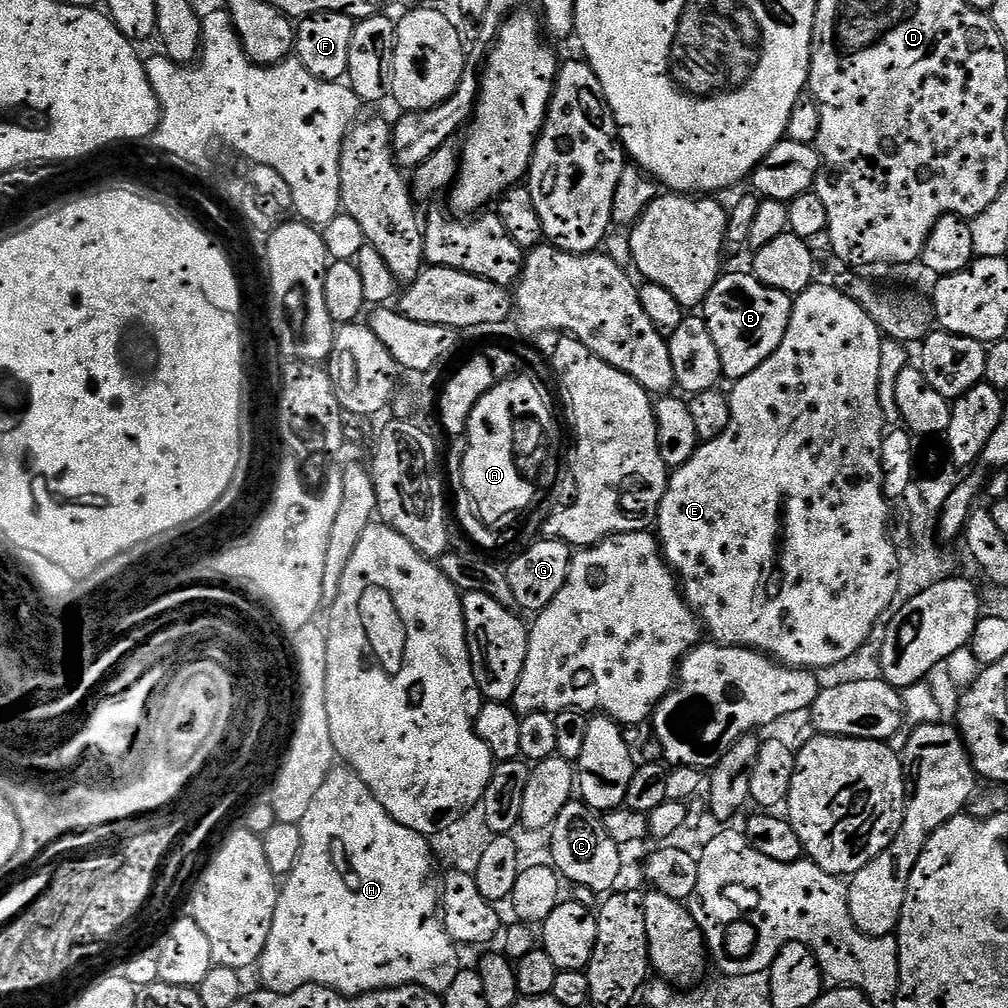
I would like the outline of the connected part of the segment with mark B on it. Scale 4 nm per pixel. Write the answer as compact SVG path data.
M725 271L721 274L702 305L710 338L714 338L714 346L718 346L722 373L732 382L758 370L766 358L774 355L786 334L792 313L793 297L766 286L755 276L744 272Z

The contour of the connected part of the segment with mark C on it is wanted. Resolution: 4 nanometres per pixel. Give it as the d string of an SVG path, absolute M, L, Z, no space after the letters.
M579 798L569 800L567 806L562 810L562 814L558 814L550 831L552 864L567 883L569 880L570 883L577 884L580 888L589 888L592 892L604 892L603 894L611 893L617 887L616 879L620 876L621 845L616 844L614 838L607 833L603 819L593 812L583 800Z

